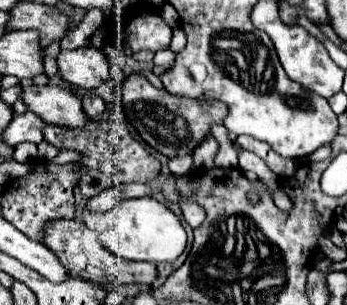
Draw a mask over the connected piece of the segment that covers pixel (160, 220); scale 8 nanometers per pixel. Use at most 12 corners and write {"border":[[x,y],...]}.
{"border":[[158,199],[102,213],[100,241],[128,261],[172,263],[180,219]]}

